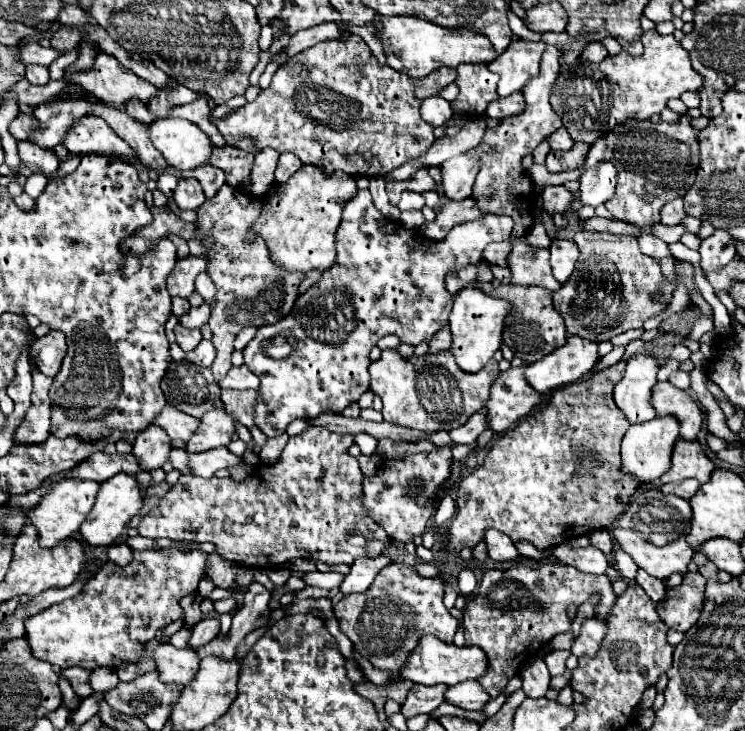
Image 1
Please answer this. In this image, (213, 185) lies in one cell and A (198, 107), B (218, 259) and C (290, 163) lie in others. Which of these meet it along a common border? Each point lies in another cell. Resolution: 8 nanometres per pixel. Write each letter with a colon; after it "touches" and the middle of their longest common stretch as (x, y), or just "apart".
A: apart
B: touches (217, 192)
C: apart

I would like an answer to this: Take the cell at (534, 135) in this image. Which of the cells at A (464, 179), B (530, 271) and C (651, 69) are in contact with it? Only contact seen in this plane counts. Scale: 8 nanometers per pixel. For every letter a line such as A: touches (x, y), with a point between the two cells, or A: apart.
A: touches (477, 168)
B: touches (519, 237)
C: touches (550, 98)

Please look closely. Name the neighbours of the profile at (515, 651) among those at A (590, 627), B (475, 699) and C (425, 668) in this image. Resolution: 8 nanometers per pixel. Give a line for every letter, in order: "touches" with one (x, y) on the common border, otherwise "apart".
A: touches (599, 619)
B: touches (484, 689)
C: touches (485, 657)

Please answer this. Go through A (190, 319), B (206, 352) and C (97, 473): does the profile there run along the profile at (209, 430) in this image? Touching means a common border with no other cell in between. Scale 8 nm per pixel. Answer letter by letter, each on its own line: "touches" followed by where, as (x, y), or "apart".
A: apart
B: apart
C: apart

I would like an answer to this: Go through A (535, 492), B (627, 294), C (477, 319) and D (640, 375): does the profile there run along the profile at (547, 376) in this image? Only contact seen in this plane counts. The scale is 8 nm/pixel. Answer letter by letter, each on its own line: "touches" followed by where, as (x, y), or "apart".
A: touches (568, 384)
B: touches (584, 338)
C: apart
D: apart

